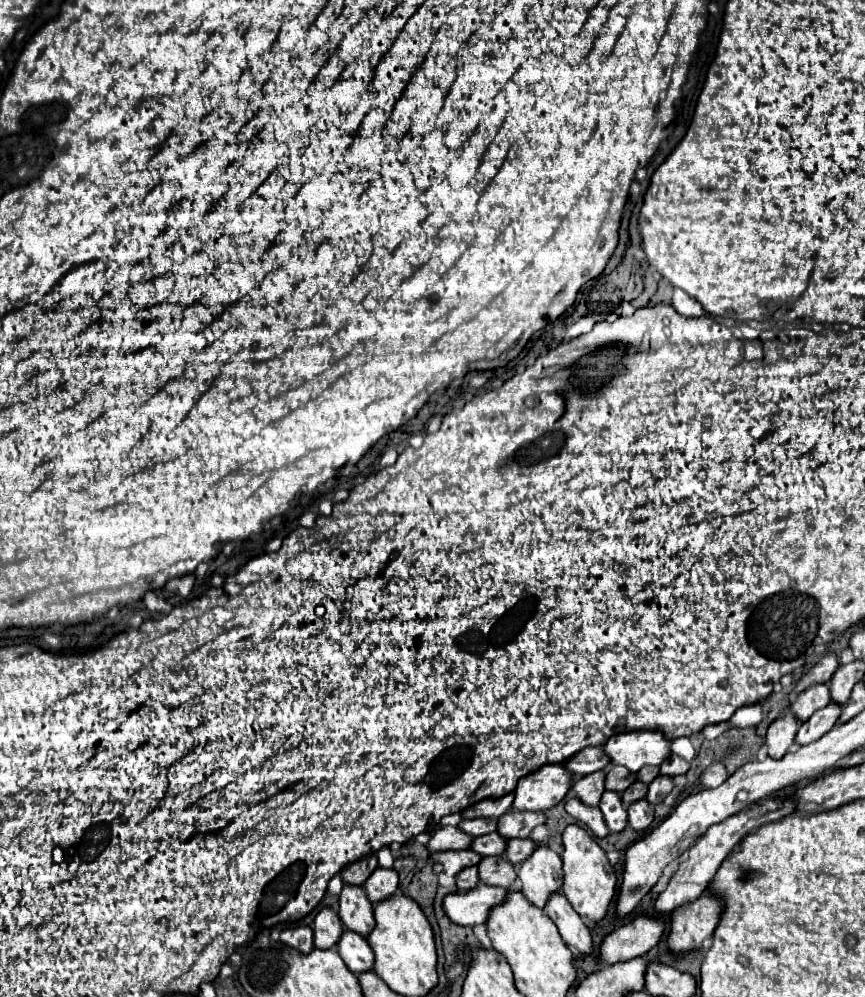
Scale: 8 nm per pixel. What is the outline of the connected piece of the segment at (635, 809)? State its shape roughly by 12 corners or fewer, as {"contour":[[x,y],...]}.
{"contour":[[648,800],[628,808],[628,822],[634,830],[646,830],[654,820]]}

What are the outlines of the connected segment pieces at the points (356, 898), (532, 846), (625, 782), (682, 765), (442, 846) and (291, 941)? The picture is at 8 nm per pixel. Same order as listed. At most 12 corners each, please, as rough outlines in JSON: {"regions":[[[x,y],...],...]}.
{"regions":[[[360,886],[340,894],[342,924],[368,936],[374,908]],[[512,838],[506,858],[522,864],[536,850],[532,838]],[[624,766],[606,774],[606,790],[622,794],[636,782],[636,774]],[[680,756],[668,758],[660,774],[686,774],[690,764]],[[444,826],[432,834],[430,854],[466,850],[472,844],[460,828]],[[288,926],[280,942],[310,954],[314,948],[308,926]]]}

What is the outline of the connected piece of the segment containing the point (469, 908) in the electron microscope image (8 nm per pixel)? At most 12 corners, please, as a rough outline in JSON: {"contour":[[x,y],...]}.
{"contour":[[480,884],[448,894],[444,910],[460,926],[484,924],[506,888]]}

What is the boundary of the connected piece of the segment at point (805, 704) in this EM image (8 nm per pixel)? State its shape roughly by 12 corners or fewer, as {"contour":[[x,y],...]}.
{"contour":[[828,684],[798,694],[790,712],[804,724],[816,710],[828,706]]}

